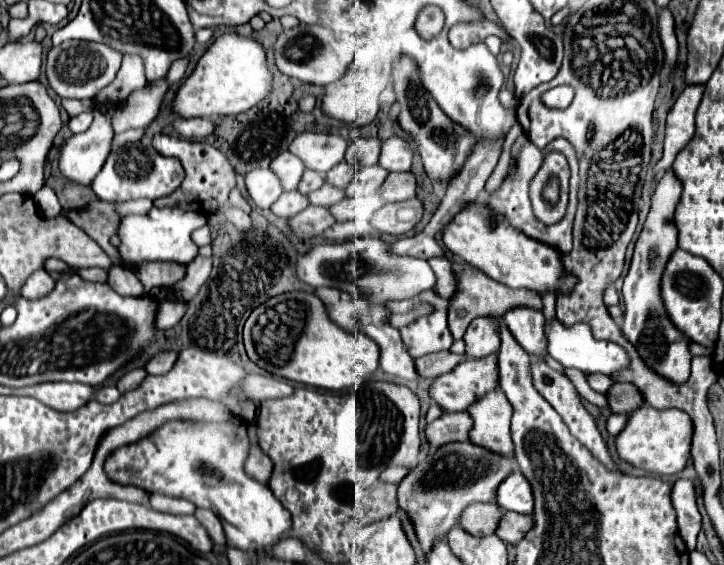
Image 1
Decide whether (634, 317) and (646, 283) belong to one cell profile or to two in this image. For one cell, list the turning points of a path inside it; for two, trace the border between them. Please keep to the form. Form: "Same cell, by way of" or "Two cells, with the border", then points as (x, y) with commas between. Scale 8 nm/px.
Same cell, by way of (631, 313)

